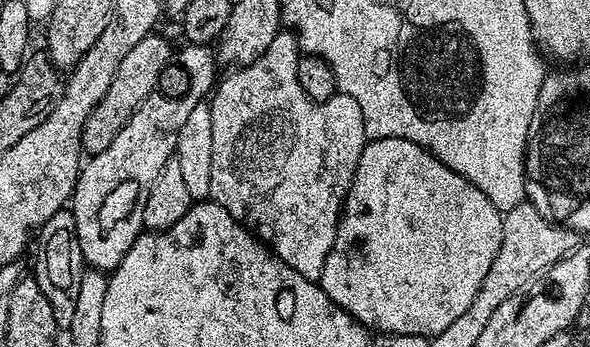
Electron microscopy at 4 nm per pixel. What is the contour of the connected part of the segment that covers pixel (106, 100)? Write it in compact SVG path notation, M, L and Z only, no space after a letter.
M154 32L147 35L127 56L123 56L123 64L119 64L119 72L115 72L115 80L111 80L111 88L107 88L107 96L99 100L99 104L87 118L87 124L83 128L81 137L81 148L86 155L92 156L103 152L115 136L119 136L119 128L131 120L133 111L147 100L147 96L158 89L157 81L161 78L161 73L169 66L169 61L174 61L175 50L169 47L169 42L165 38L160 38L160 33Z

